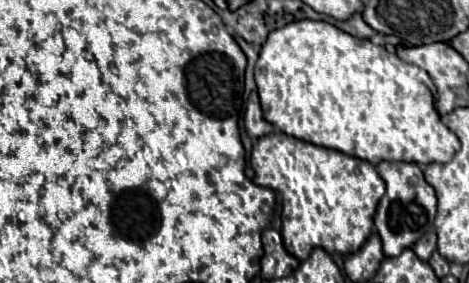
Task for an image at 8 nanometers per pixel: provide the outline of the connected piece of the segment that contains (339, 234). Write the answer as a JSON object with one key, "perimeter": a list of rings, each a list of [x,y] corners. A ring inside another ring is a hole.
{"perimeter":[[[281,131],[269,133],[253,145],[251,151],[251,167],[255,171],[253,183],[261,187],[269,187],[281,193],[283,199],[283,245],[287,251],[299,261],[307,259],[315,247],[323,247],[327,253],[355,253],[373,231],[373,215],[379,199],[385,193],[385,181],[377,173],[377,169],[369,161],[361,161],[357,157],[345,155],[337,149],[319,147],[295,137],[289,137]]]}

